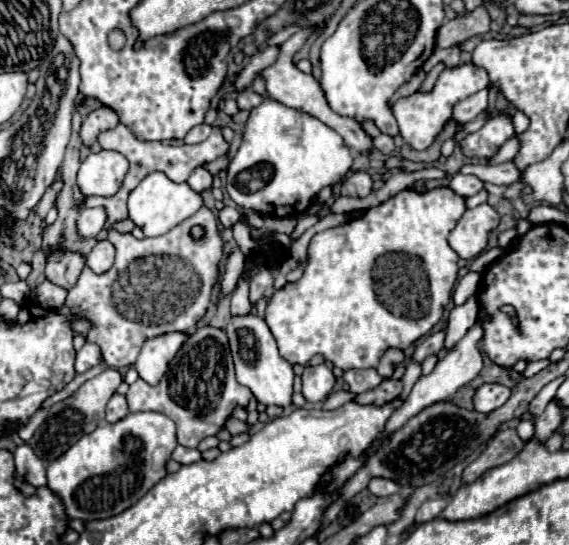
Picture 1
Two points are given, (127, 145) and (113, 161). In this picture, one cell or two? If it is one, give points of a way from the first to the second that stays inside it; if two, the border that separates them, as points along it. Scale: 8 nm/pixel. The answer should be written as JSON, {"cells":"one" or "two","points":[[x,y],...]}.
{"cells":"two","points":[[87,198],[91,196],[105,198],[116,196],[129,171],[129,161],[125,156],[114,150],[99,149]]}

